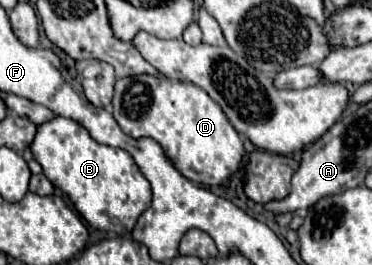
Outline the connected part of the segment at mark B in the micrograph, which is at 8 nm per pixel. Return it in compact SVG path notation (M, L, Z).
M53 117L37 125L31 153L43 167L47 179L69 195L81 217L95 229L127 235L139 215L151 205L149 181L143 177L133 157L123 149L97 143L79 121Z

